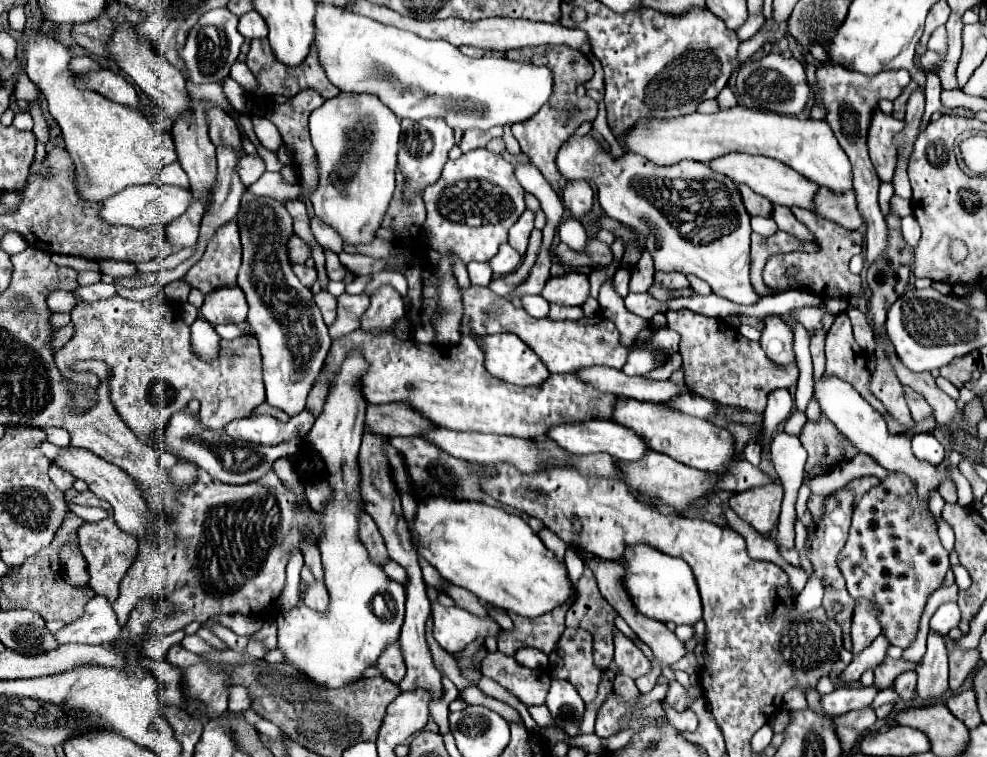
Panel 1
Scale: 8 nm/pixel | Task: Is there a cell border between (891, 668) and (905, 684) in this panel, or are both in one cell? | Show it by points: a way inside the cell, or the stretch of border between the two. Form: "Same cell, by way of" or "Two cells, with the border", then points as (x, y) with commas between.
Two cells, with the border (894, 685), (894, 681), (896, 680), (896, 677), (898, 675), (904, 674), (905, 672), (916, 671)

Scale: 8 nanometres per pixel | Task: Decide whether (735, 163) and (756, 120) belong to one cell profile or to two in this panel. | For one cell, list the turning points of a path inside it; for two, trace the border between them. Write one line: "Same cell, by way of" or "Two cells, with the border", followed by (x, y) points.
Two cells, with the border (708, 163), (719, 158), (719, 156), (729, 155), (731, 152), (742, 152), (779, 160), (779, 162), (786, 164), (786, 167), (791, 167), (793, 170)

